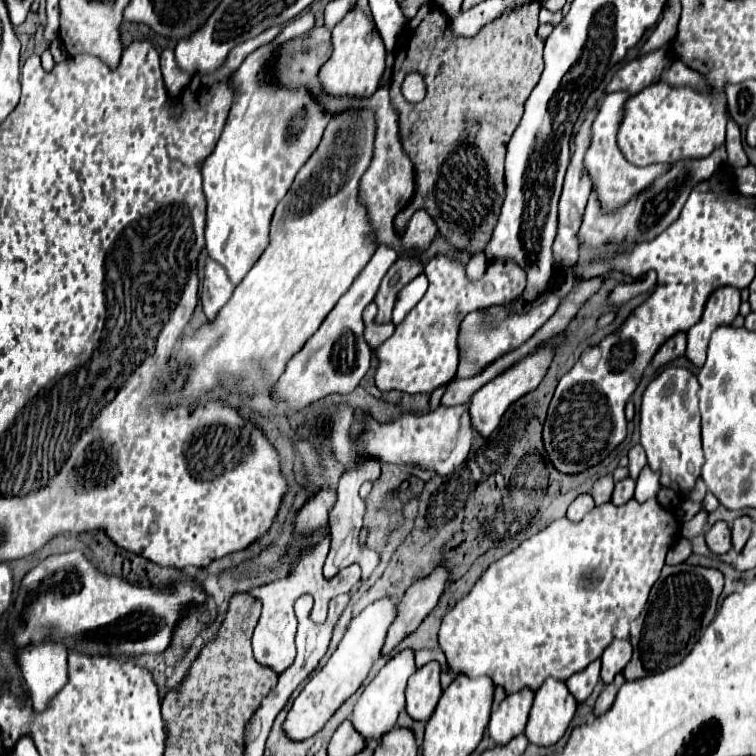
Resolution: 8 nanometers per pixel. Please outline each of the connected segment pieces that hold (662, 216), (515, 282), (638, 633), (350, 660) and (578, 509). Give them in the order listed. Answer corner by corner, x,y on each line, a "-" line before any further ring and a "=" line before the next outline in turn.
717,148
717,150
713,150
705,158
679,160
661,178
657,178
645,190
641,190
639,194
635,194
625,206
621,206
621,208
617,208
613,212
603,210
603,206
599,204
597,194
593,190
591,196
589,196
585,214
583,214
581,230
579,230
581,244
585,244
585,246
601,246
601,244
607,244
607,242
621,244
621,240
625,238
625,246
631,246
635,242
641,244
641,242
653,240
655,236
659,236
663,230
667,230
677,220
677,216
679,216
685,200
689,198
689,192
701,180
709,180
711,174
723,166
723,162
727,162
725,148
=
437,254
425,266
429,288
419,304
407,314
407,318
395,326
389,340
375,352
377,370
375,386
381,392
407,392
429,394
443,384
449,384
457,372
457,332
463,318
479,308
491,308
493,304
505,304
511,308
525,292
525,270
509,258
491,260
483,278
471,282
465,276
465,266
445,254
=
689,564
665,566
659,580
651,588
649,600
641,616
631,624
629,642
633,646
633,658
623,670
623,674
617,674
615,680
609,686
605,686
605,690
599,694
593,714
601,716
603,712
611,708
617,696
617,690
623,686
625,680
637,680
643,676
659,674
679,664
693,650
701,632
715,618
717,598
721,590
723,590
723,574
719,570
703,568
703,566
689,566
=
391,598
377,600
375,604
367,606
357,618
351,620
341,644
333,652
333,656
327,660
327,664
307,682
307,686
301,690
301,694
295,698
285,722
283,722
283,732
289,736
293,742
307,740
309,736
315,736
327,722
329,718
341,708
341,704
357,692
357,688
363,684
367,678
373,662
379,658
383,642
385,642
385,632
389,628
389,622
395,618
397,604
391,602
=
583,494
583,496
579,496
579,498
569,506
567,518
569,518
571,522
579,522
587,512
591,512
593,506
595,506
595,504
593,504
593,498
591,498
589,494

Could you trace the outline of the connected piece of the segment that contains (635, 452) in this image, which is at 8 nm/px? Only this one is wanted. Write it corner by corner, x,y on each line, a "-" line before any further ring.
637,444
635,448
631,448
629,452
629,476
633,480
639,478
639,472
643,470
643,466
647,464
647,458
645,458
645,450

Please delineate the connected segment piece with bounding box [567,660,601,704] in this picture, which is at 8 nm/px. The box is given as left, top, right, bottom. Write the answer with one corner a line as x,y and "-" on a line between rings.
595,660
593,664
589,664
589,668
585,668
583,672
577,672
575,676
569,678
567,688
579,704
589,698
595,684
599,682
599,670
601,670
601,660

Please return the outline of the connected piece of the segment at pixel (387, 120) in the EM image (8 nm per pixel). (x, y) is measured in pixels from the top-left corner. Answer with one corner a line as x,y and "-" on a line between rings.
387,68
379,82
379,86
382,87
379,87
373,96
367,98
369,108
375,110
375,116
377,116
377,136
375,136
373,162
365,172
365,176
361,178
361,188
359,188
361,200
367,206
369,220
373,222
379,244
391,244
391,224
393,224
393,218
397,216
397,210
401,210
401,200
405,208
405,204
409,204
409,200
413,198
413,164
401,148
397,112
389,104
389,82
391,82
391,70

